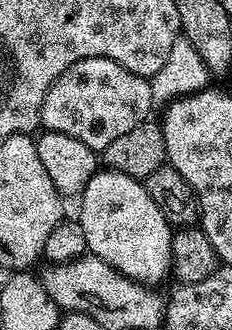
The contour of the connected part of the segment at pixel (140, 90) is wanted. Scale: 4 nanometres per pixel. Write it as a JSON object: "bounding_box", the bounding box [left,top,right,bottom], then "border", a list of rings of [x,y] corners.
{"bounding_box":[41,58,155,152],"border":[[[89,58],[69,66],[52,88],[48,88],[41,125],[52,132],[64,132],[64,136],[72,136],[80,140],[80,144],[88,144],[88,148],[101,152],[112,140],[147,121],[151,117],[150,109],[155,106],[149,78],[128,72],[128,68],[116,64],[116,60]]]}

